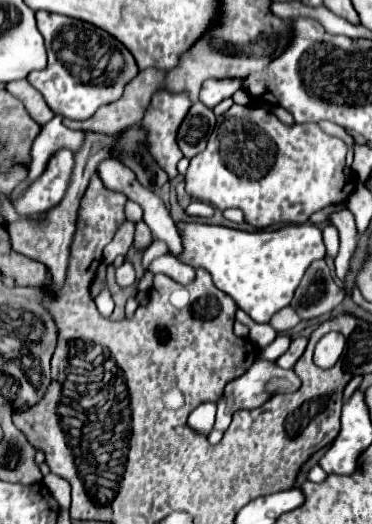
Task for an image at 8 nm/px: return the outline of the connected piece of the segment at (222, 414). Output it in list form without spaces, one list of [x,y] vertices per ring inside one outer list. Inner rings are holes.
[[[257,360],[243,376],[225,386],[223,396],[217,402],[215,428],[225,430],[235,410],[251,410],[263,405],[269,398],[265,380],[270,378],[273,378],[273,386],[295,386],[295,372],[277,370],[275,364],[269,366],[265,360]]]

